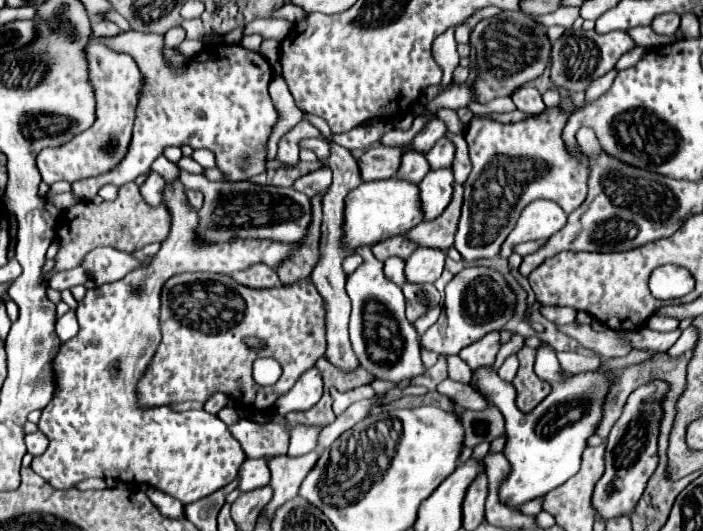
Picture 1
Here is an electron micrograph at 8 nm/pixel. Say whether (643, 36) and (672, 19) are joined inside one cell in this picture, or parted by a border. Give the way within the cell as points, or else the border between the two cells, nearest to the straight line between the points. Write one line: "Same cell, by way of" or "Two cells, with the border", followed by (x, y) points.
Two cells, with the border (651, 27), (656, 34), (659, 34), (660, 36), (670, 37), (675, 36), (677, 30), (680, 29)

